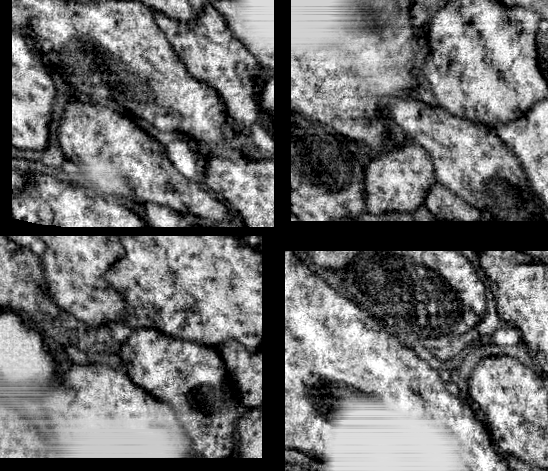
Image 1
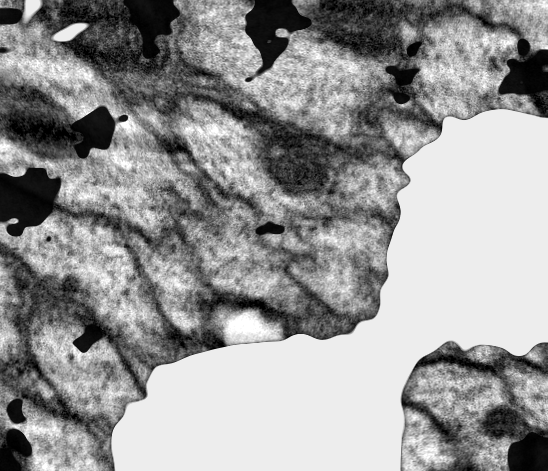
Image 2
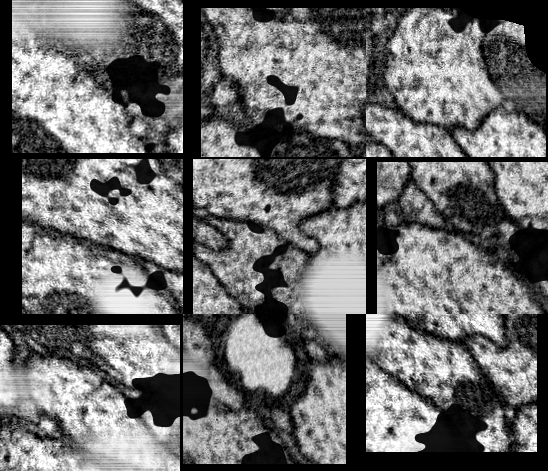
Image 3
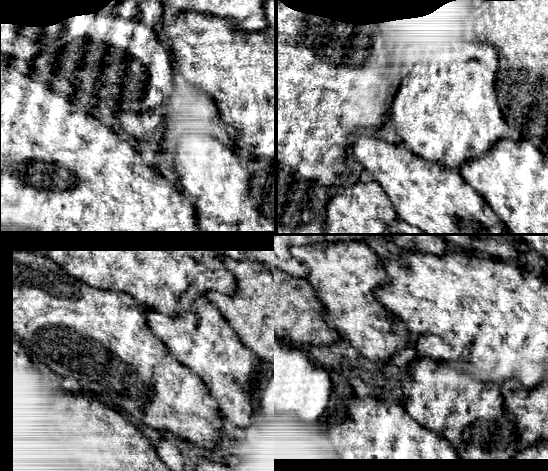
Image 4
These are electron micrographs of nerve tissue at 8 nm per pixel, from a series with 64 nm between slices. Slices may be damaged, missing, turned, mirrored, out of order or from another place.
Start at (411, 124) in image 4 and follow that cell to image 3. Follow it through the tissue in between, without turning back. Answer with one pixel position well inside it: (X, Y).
(435, 68)

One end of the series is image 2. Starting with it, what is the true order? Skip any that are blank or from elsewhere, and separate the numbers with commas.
2, 3, 1, 4

